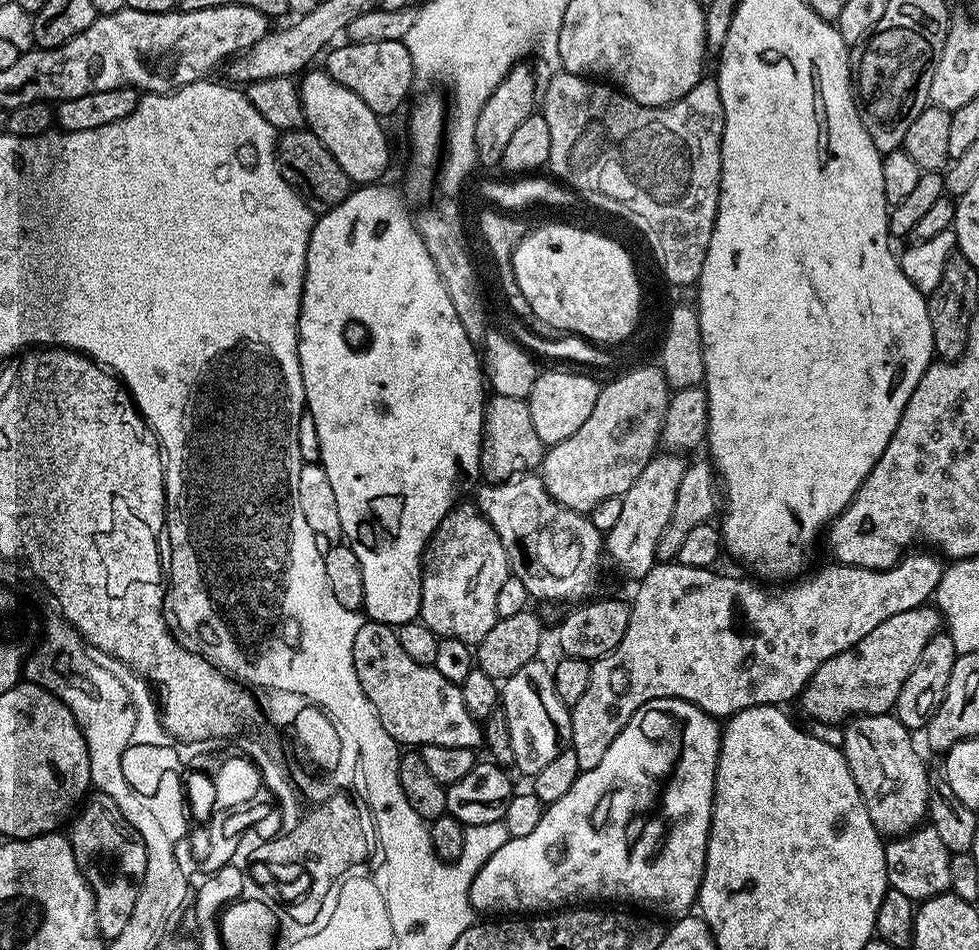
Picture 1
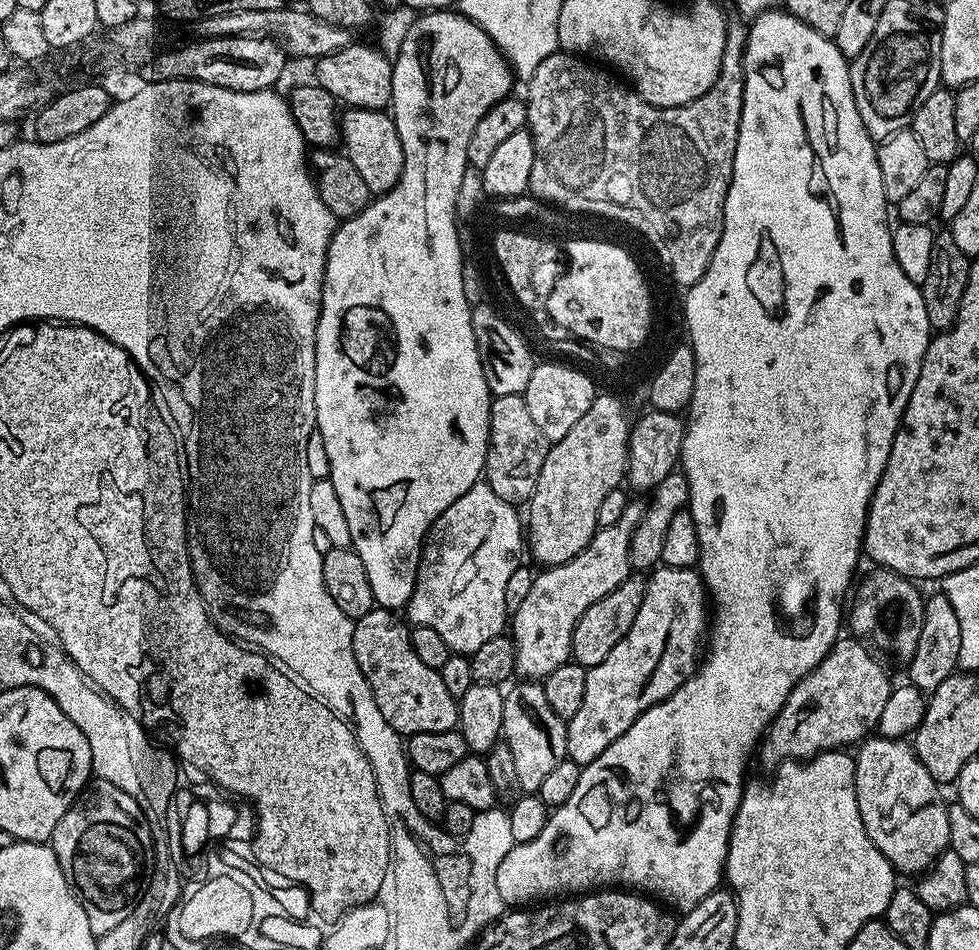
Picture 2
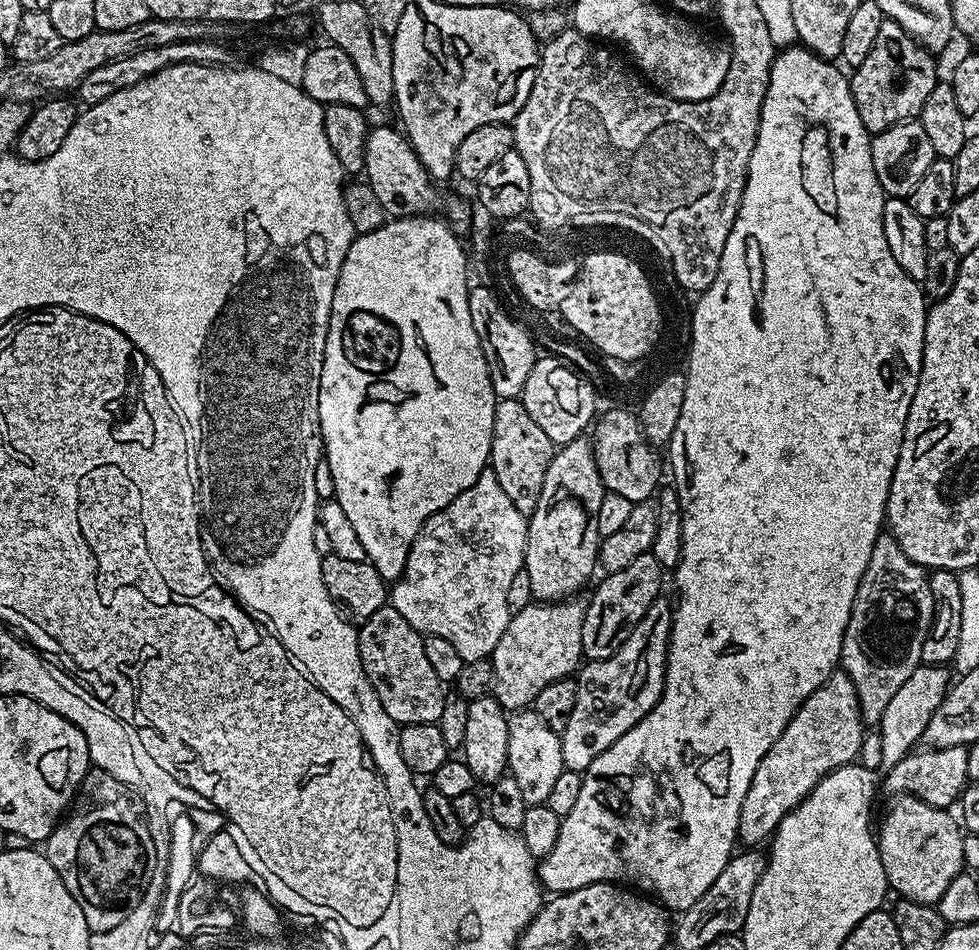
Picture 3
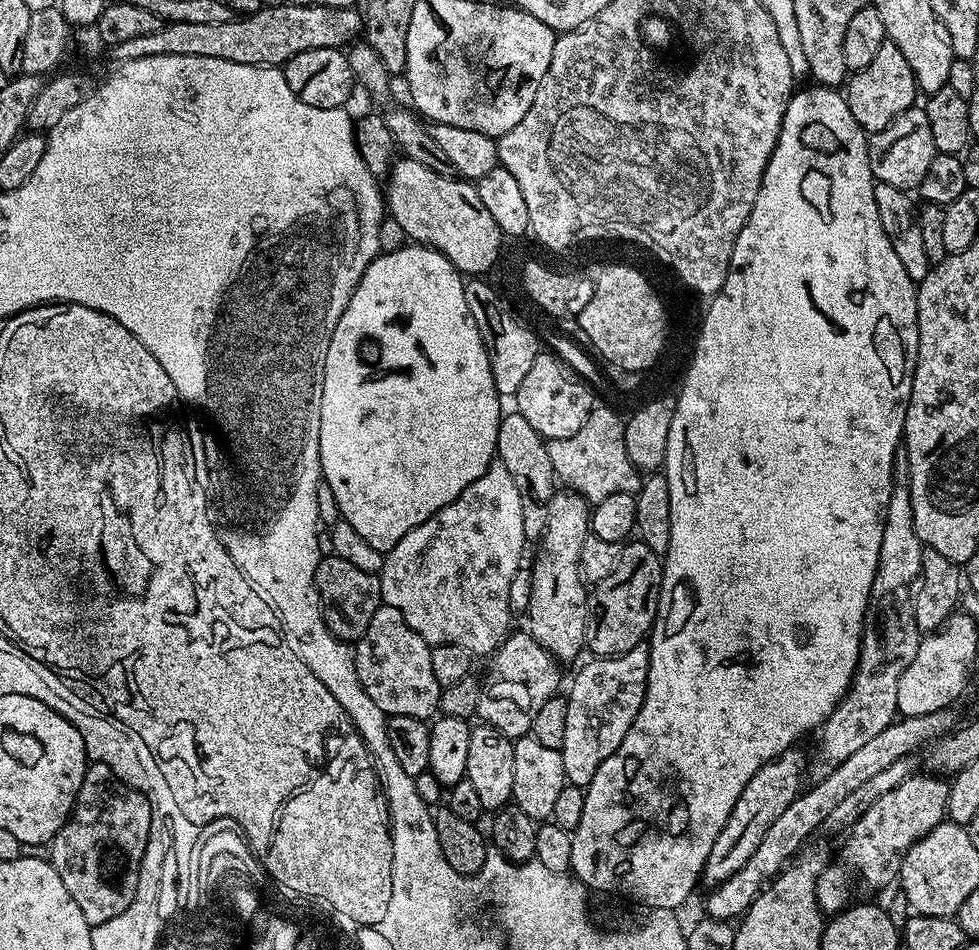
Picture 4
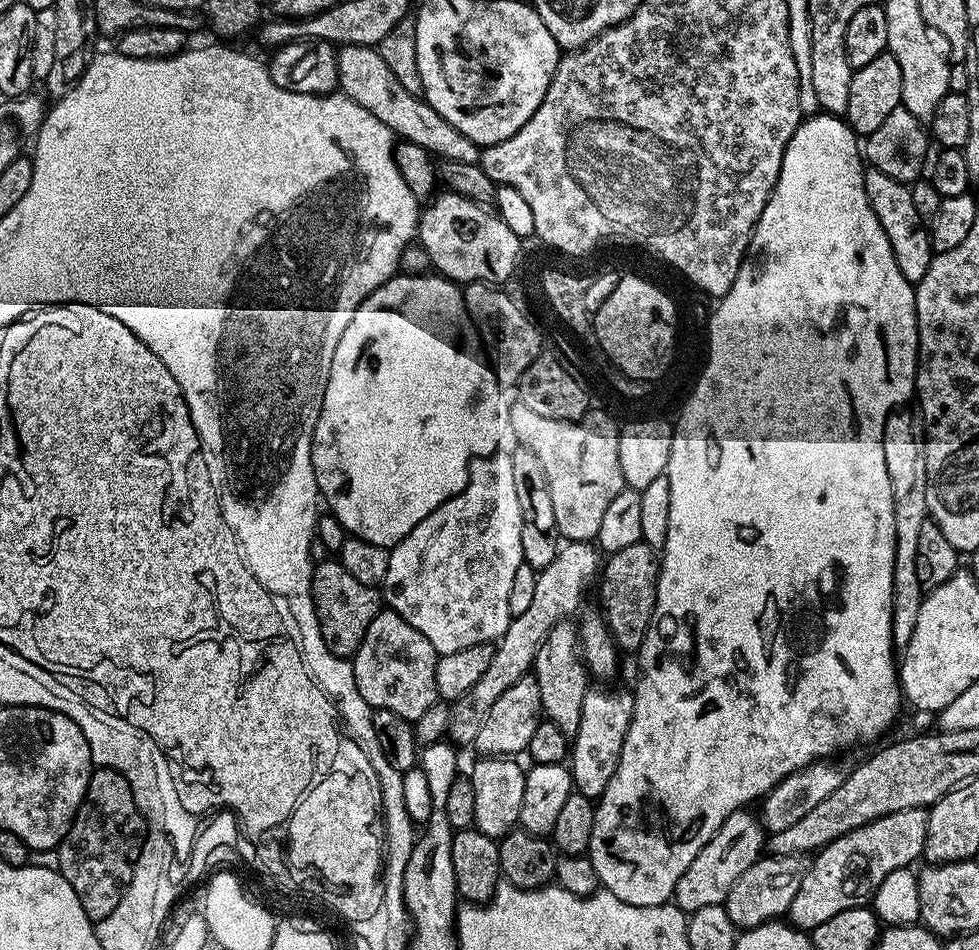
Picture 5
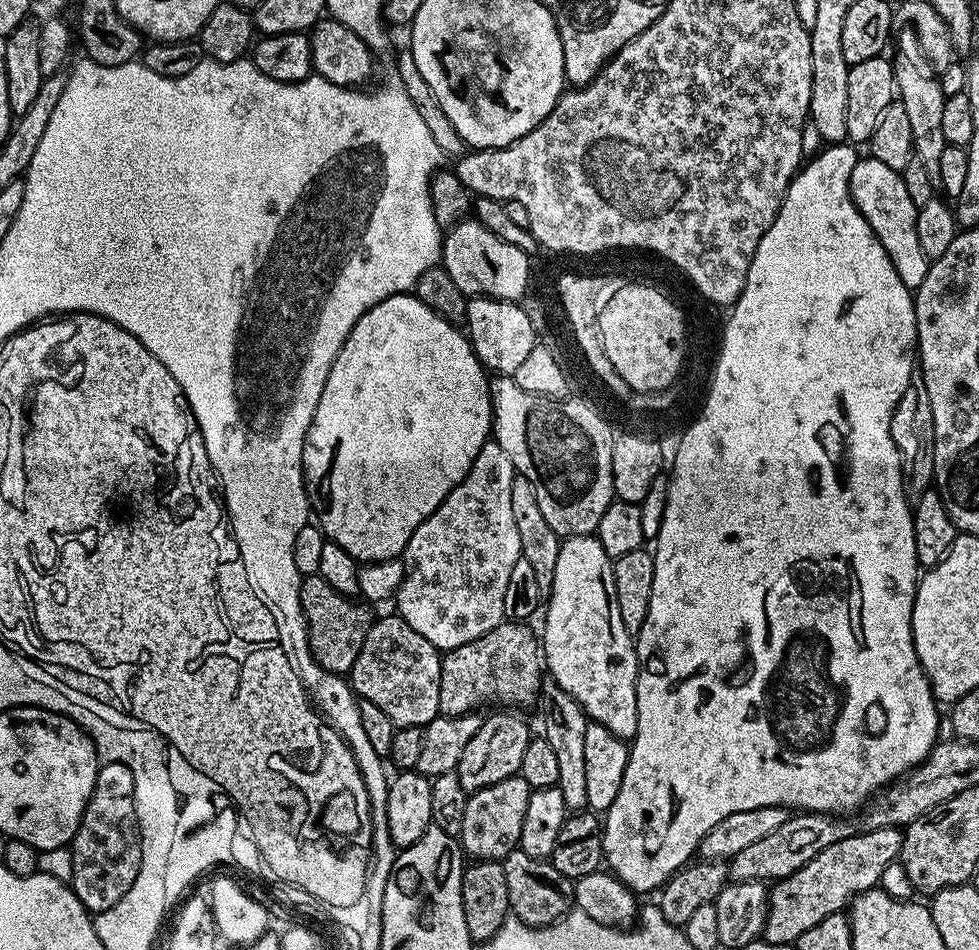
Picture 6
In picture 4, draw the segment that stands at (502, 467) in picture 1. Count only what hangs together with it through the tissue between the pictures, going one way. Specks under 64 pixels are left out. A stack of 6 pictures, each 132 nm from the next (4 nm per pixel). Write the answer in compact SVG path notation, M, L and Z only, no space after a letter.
M515 410L510 414L501 415L498 426L498 442L496 454L499 463L510 470L510 478L514 478L514 486L518 486L518 498L522 498L522 530L524 539L528 542L539 541L540 535L546 530L548 507L552 501L552 493L557 491L556 472L550 462L548 441L522 418L522 414Z

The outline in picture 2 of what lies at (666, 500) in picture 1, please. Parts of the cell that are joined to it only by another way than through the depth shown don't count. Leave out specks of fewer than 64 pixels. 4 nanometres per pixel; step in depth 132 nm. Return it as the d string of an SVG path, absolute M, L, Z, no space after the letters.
M640 498L629 499L626 510L622 510L622 518L618 518L618 522L614 522L614 526L597 527L594 538L578 555L570 558L570 562L545 567L533 575L530 594L526 594L522 606L518 606L518 610L511 613L510 616L510 635L516 644L516 672L524 675L521 677L532 682L540 682L550 674L550 670L558 670L558 666L569 663L572 655L574 626L578 622L578 618L582 618L582 614L586 614L586 610L590 606L594 606L594 602L598 602L598 598L606 598L606 594L610 594L610 590L622 586L622 582L633 571L630 562L630 538L638 526L638 522L642 522L646 507L645 501L636 499Z

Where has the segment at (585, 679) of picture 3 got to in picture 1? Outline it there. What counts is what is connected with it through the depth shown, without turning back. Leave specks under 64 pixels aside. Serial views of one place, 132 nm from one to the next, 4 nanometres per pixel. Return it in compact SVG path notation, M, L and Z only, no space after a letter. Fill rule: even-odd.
M916 551L901 556L899 562L893 568L855 568L849 564L832 562L829 563L829 568L824 568L821 572L814 573L813 576L805 575L795 582L788 582L777 587L780 588L777 592L771 592L770 589L763 588L763 586L768 586L757 582L755 579L752 579L753 581L739 580L736 576L719 576L716 570L712 568L695 568L679 562L657 562L635 585L636 597L631 597L630 600L632 613L622 642L618 642L618 646L614 646L614 650L610 650L610 654L606 654L601 660L591 661L590 686L586 686L586 694L582 694L582 698L578 698L578 702L571 705L572 742L570 746L574 750L575 756L578 757L580 771L594 770L594 766L598 766L598 762L602 762L606 750L610 750L610 742L614 742L614 738L618 738L618 734L624 729L626 722L630 722L630 718L634 713L651 700L678 698L698 706L703 712L709 712L709 714L717 718L727 718L736 712L754 706L766 706L767 704L788 706L791 700L793 703L803 692L804 687L807 686L809 678L814 674L814 670L818 670L818 666L822 666L822 662L826 662L830 658L842 654L842 650L850 650L850 646L862 642L862 638L866 638L866 634L870 634L870 630L874 630L874 626L882 626L882 622L886 622L886 618L894 618L894 614L902 614L906 610L914 610L927 605L935 597L936 587L942 578L945 565L940 564L941 557L931 551ZM736 600L744 600L744 636L736 629Z

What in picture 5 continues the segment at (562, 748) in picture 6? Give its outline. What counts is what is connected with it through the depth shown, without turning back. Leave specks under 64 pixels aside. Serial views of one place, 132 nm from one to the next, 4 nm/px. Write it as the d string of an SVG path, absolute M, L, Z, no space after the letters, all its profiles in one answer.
M561 622L542 638L532 663L531 675L538 682L538 694L543 715L569 738L575 736L582 720L582 698L590 687L590 674L580 655L580 633L575 623Z

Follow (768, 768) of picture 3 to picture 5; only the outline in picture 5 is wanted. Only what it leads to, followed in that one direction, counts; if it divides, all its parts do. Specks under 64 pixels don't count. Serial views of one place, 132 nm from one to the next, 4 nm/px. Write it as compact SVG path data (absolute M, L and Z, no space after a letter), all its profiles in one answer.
M741 810L730 814L722 826L702 846L702 850L686 866L686 874L678 878L674 903L677 908L683 910L685 914L691 914L702 910L705 906L718 906L723 904L730 890L734 887L746 870L749 870L756 860L760 859L766 848L766 833L763 824L755 815L751 816L751 811Z

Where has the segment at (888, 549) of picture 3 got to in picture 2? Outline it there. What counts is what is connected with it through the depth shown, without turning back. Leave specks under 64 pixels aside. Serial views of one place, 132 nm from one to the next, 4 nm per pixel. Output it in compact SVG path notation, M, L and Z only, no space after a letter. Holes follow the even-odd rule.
M877 567L855 589L856 601L850 604L846 624L852 627L851 635L880 648L893 648L901 662L912 659L918 646L918 637L922 635L922 618L924 617L925 597L909 577ZM916 587L916 588L915 588ZM852 608L852 613L851 612ZM849 615L849 616L848 616ZM877 644L877 645L876 645ZM880 647L880 648L879 648Z

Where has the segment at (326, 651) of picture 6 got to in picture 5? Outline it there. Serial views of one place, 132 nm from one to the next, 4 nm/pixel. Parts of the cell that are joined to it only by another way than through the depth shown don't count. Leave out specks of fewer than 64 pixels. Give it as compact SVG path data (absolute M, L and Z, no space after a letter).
M327 558L312 569L312 601L318 614L318 626L326 646L334 654L351 658L355 656L370 622L382 611L382 592L379 587L371 588L366 582L358 582L346 571L339 559Z

